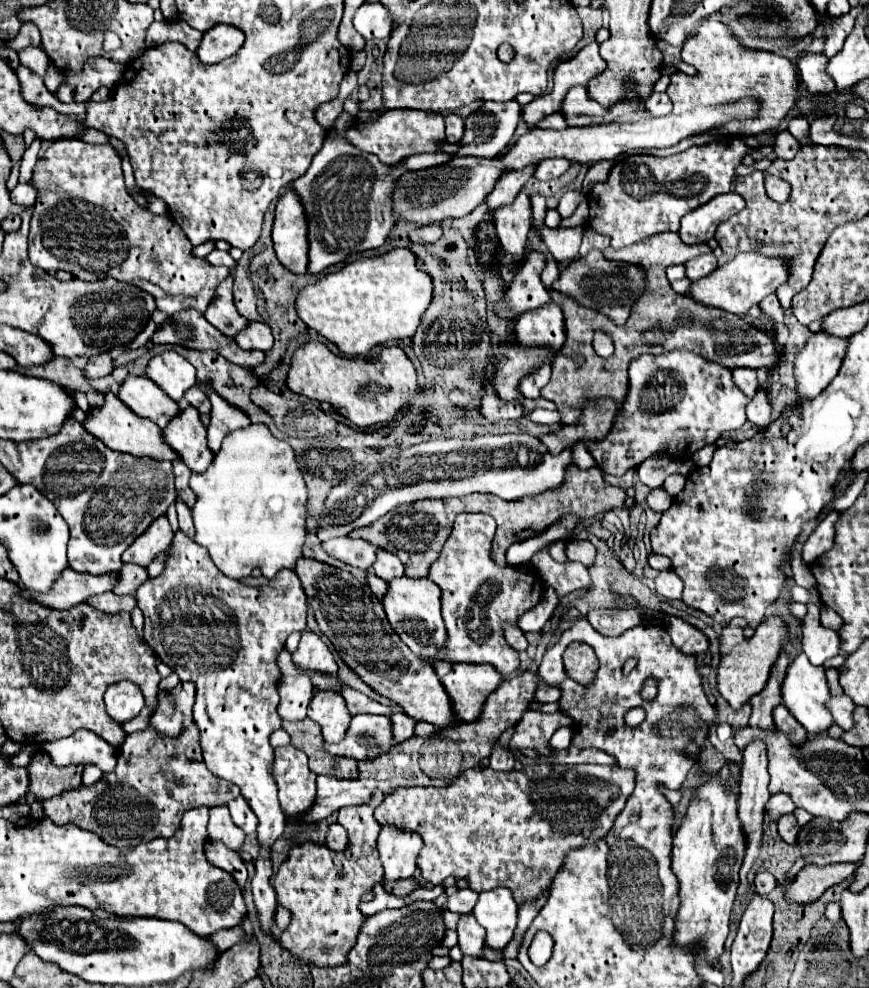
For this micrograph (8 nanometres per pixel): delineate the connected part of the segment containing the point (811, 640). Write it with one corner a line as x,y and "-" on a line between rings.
814,603
807,605
808,615
804,619
802,629
802,649
809,661
815,665
823,665
826,659
832,659
840,653
840,637
836,631
820,625
820,607

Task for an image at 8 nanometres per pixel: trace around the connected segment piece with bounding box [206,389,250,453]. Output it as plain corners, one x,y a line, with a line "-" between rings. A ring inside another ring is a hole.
206,389
206,393
212,401
212,419
208,425
208,447
212,449
212,453
218,453
222,439
236,429
248,427
250,421
248,417
244,417
244,413
240,413
240,409
232,407
222,397
216,397
212,389

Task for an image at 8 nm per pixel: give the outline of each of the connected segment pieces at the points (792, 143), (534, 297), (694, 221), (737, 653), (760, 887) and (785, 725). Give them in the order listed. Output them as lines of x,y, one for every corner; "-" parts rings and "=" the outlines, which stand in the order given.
788,131
778,133
776,145
774,145
776,157
780,157
780,159
792,159
798,149
800,149
800,141
798,139
794,139
=
530,253
522,269
516,273
514,281
504,293
504,301
496,305
496,315
508,321
518,321
526,311
540,309
550,303
548,289
542,287
540,274
544,269
546,258
542,253
=
734,191
724,193
724,197
714,197
708,205
700,205
696,213
688,213
688,217
682,219
682,227
678,231
680,239
686,245
708,243
714,237
716,227
728,217
740,213
744,205
744,199
=
768,617
758,625
752,639
744,637
746,621
732,619
720,635
720,661
718,661
718,691
732,709
740,709
752,695
760,693
768,681
770,667
774,665
780,649
788,643
788,629
780,617
=
758,873
754,879
754,887
758,895
768,895
776,887
776,879
770,873
=
778,705
774,709
774,725
776,725
776,729
788,733
788,737
792,737
792,741
796,741
798,745
800,745
800,741
808,739
804,729
800,729
800,723
788,713
788,709
784,709
784,705

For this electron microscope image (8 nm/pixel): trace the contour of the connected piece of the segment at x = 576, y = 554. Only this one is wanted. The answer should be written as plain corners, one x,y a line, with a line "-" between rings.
582,539
566,541
566,557
570,561
580,561
586,567
590,567
594,563
594,555
596,555
596,549
590,541
582,541

